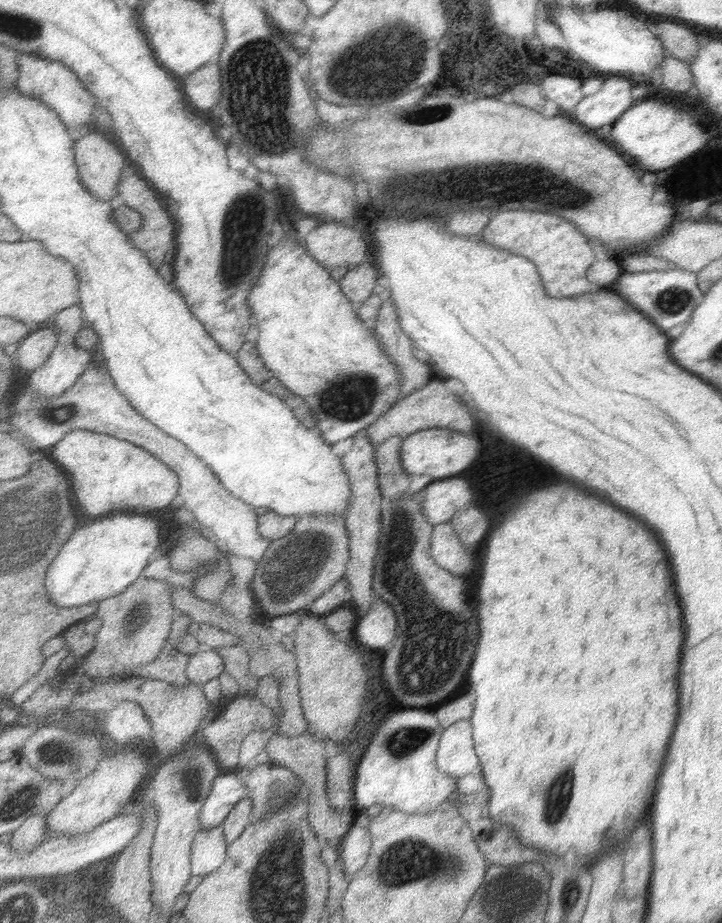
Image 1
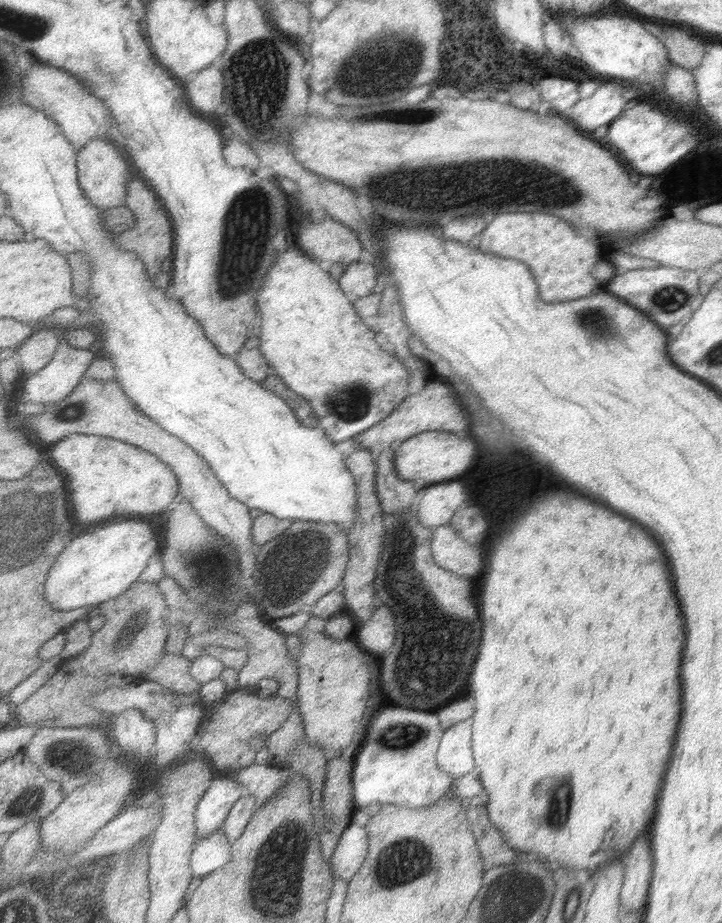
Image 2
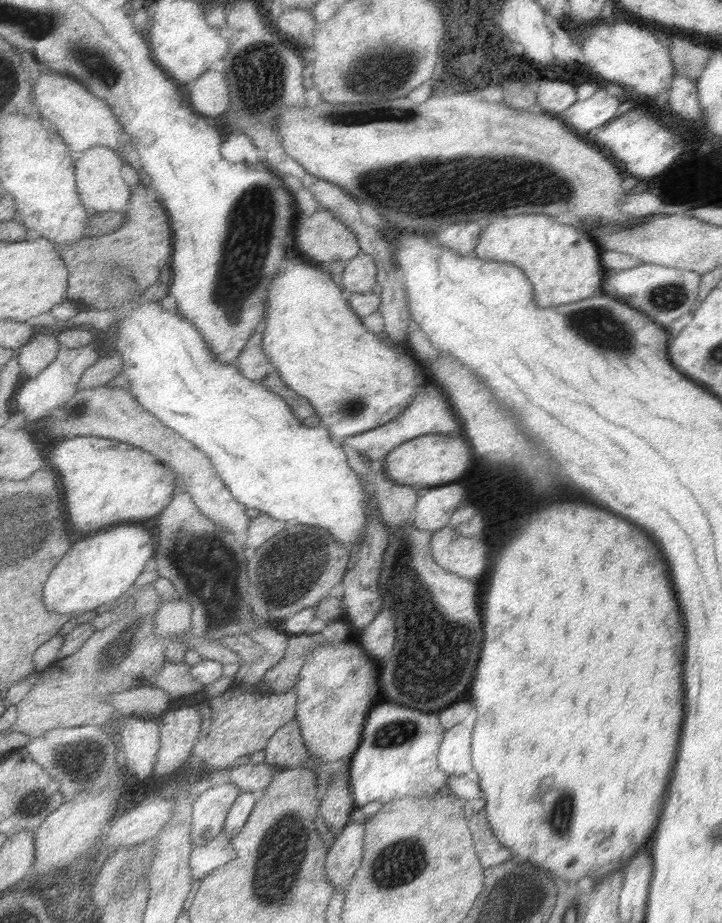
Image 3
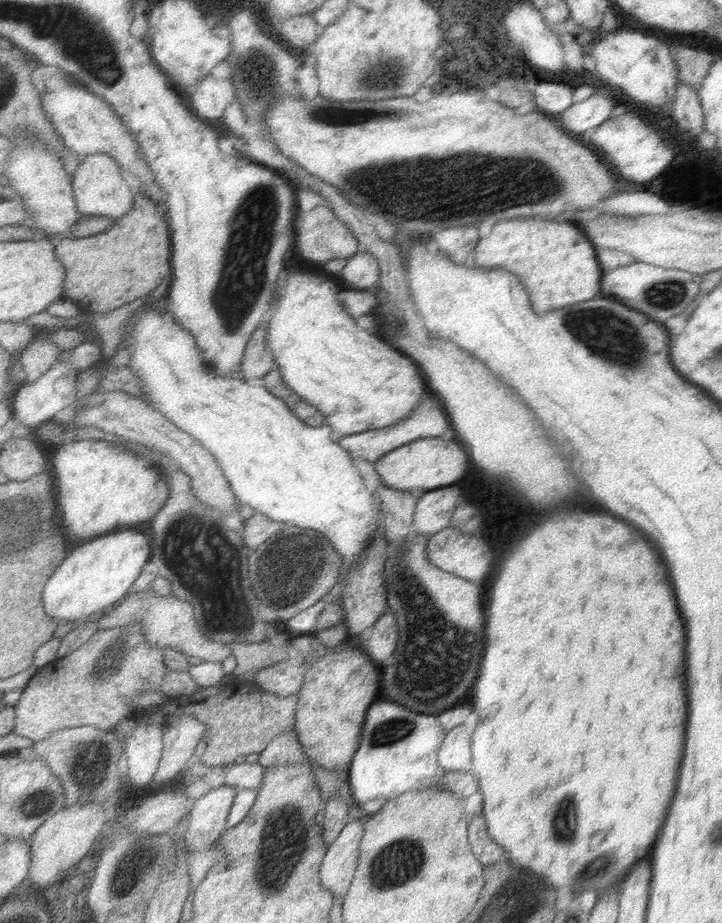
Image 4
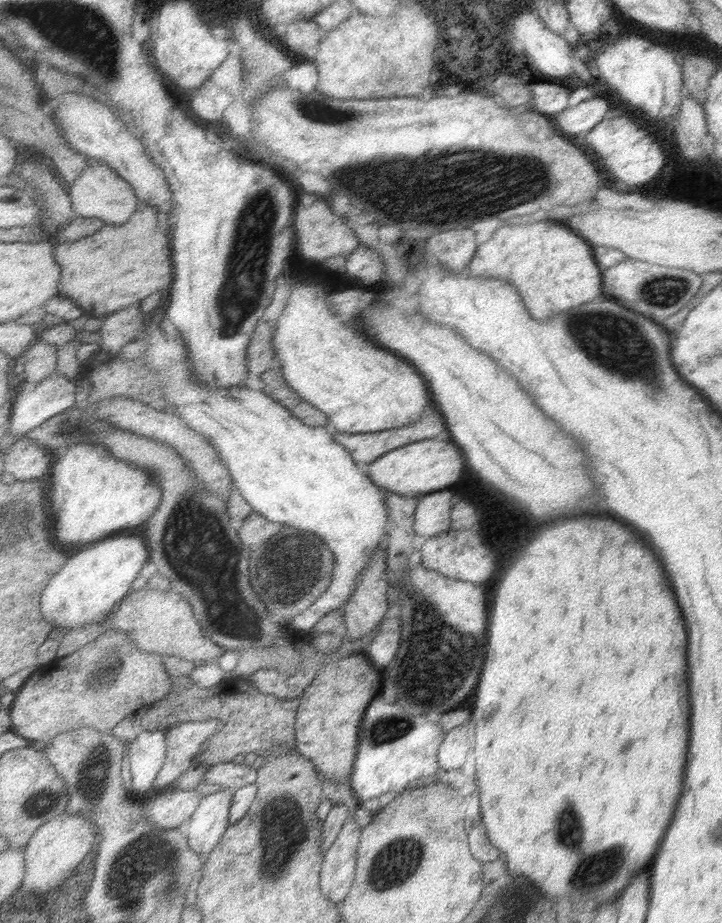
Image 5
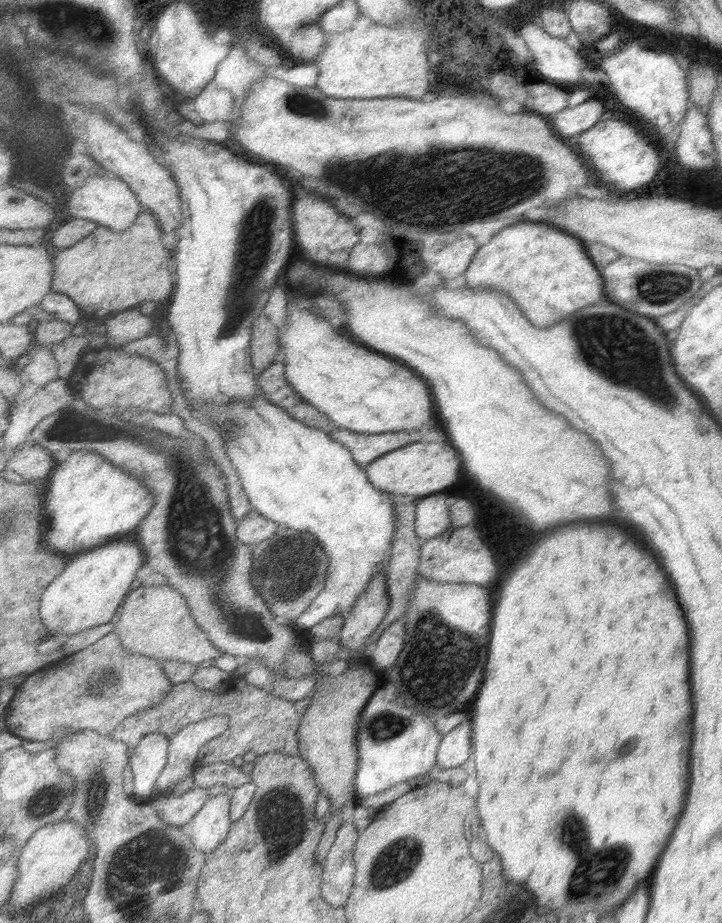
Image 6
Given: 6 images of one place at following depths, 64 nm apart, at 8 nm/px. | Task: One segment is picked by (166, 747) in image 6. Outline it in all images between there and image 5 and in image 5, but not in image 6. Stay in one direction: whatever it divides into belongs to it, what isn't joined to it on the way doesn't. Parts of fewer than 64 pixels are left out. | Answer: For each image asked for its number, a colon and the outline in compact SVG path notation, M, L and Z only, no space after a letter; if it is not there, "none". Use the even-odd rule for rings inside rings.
5: M145 730L137 740L129 742L129 788L135 792L149 792L155 786L159 772L163 770L169 754L169 740L165 730Z

